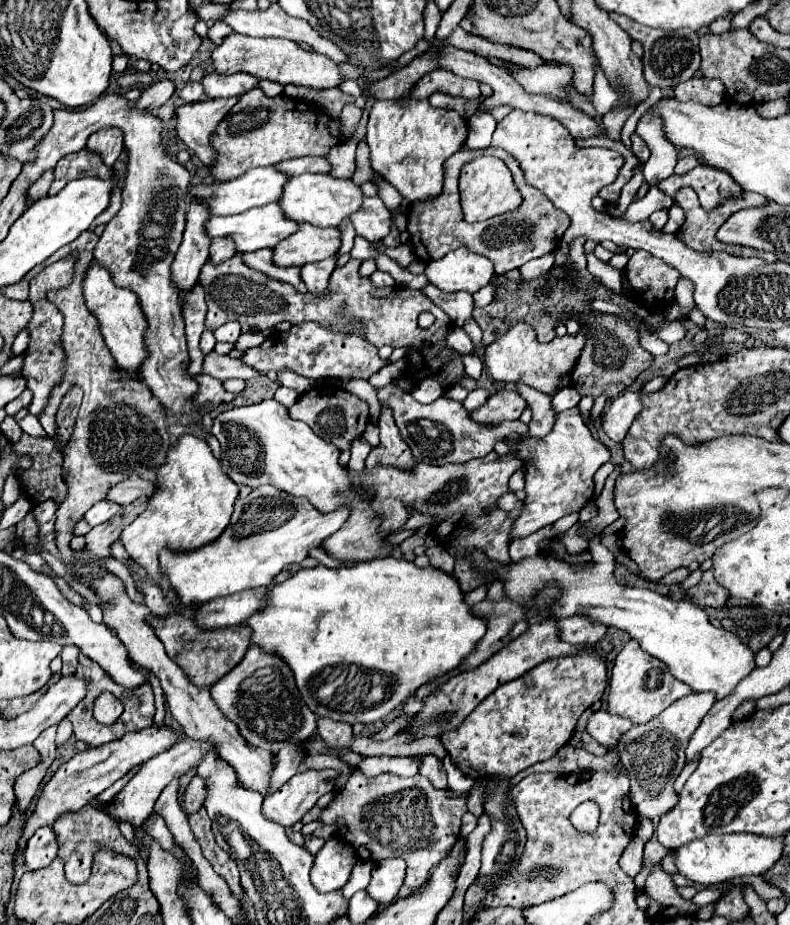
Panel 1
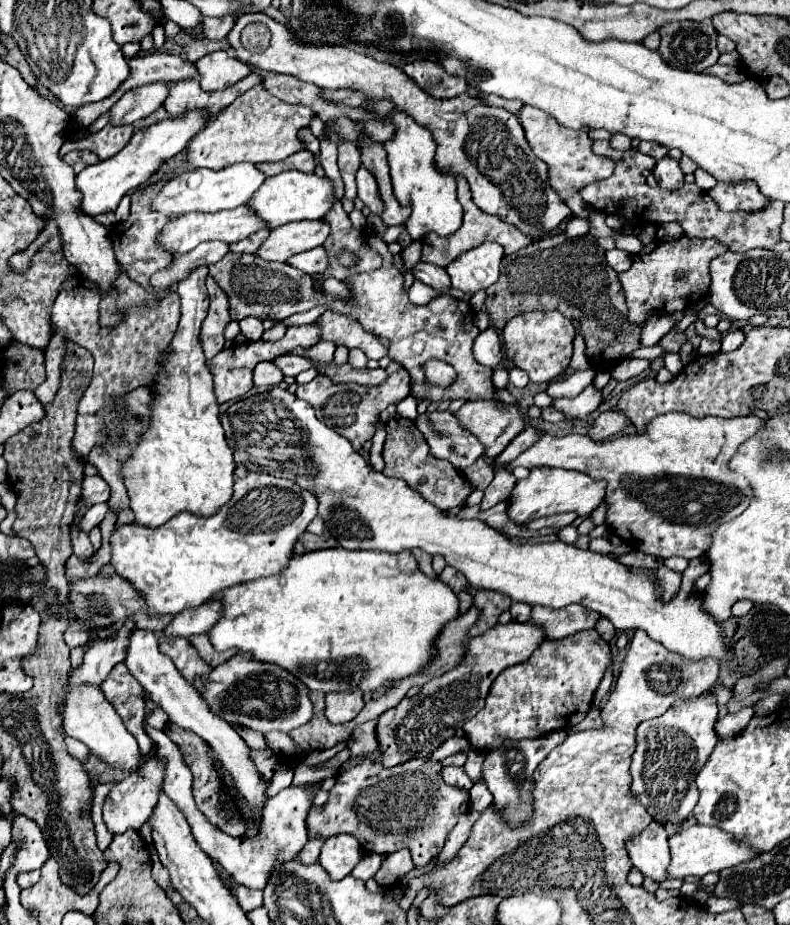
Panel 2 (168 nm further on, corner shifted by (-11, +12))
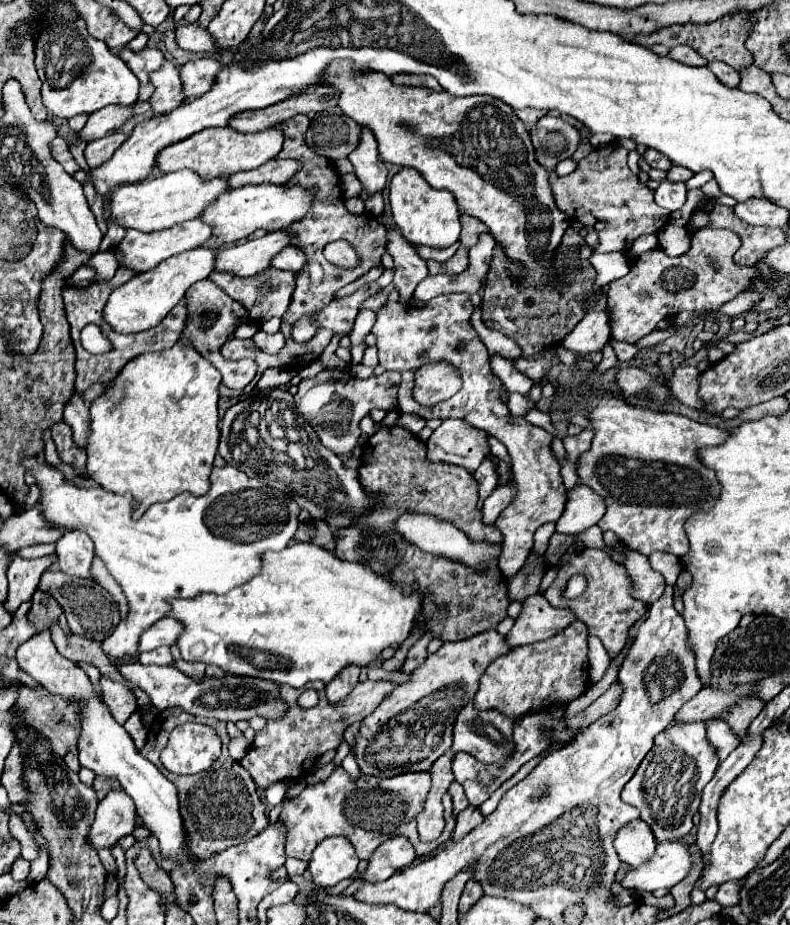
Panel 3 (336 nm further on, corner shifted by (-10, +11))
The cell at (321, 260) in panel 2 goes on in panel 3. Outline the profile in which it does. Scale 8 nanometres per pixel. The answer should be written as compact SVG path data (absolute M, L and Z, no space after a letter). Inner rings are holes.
M285 246L273 260L271 266L277 270L291 270L291 272L299 272L299 268L305 264L305 256L303 252L299 252L299 248L295 246Z

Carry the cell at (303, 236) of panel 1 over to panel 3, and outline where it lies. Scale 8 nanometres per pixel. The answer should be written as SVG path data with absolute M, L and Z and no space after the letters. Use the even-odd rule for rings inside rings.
M269 232L263 238L217 252L213 270L235 276L255 276L257 272L269 268L271 258L287 244L291 244L291 236L287 236L287 232Z

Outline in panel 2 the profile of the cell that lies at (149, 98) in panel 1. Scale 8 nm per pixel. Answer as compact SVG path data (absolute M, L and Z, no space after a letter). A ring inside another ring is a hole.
M156 81L150 85L134 87L122 95L120 101L116 101L110 109L110 123L114 125L124 125L124 123L134 123L138 119L148 117L156 109L162 107L162 103L168 97L168 83Z

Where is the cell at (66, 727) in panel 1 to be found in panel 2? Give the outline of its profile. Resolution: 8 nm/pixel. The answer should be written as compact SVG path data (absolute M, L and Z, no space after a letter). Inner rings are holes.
M66 737L66 745L68 745L68 751L70 751L76 759L84 761L84 759L88 757L88 747L86 747L84 743L80 743L78 739L74 739L74 737Z

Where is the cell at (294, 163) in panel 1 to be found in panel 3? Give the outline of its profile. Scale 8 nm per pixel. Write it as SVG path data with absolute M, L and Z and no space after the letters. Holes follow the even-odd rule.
M269 160L265 164L261 164L261 168L255 170L245 170L245 172L237 172L231 174L227 178L227 184L231 188L239 188L245 184L285 184L291 176L295 176L295 172L299 172L299 162L295 160Z

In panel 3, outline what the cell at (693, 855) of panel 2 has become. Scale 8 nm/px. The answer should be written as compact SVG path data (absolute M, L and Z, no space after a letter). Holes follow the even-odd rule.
M661 842L655 854L641 866L629 868L619 882L627 890L655 892L659 888L671 888L681 882L691 870L689 844L685 842Z

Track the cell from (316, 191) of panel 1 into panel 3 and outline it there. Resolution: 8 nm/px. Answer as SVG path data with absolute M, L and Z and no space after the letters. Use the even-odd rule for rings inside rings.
M259 184L259 186L241 186L233 188L229 192L223 192L217 200L213 200L201 214L199 220L203 220L207 226L211 226L213 234L203 244L205 248L219 248L223 244L237 242L241 238L247 238L255 230L263 228L267 232L281 230L295 220L301 220L307 214L307 208L311 206L311 196L315 190L307 188L287 188L287 186L275 186L275 184Z

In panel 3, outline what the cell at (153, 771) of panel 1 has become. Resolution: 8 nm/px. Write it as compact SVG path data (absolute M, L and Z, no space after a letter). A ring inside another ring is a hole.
M123 790L109 792L97 806L95 820L87 832L87 844L95 850L113 848L123 836L133 832L135 816L135 804Z

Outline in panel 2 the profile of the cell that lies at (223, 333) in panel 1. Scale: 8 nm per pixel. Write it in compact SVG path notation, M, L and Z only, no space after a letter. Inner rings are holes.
M244 317L240 321L240 331L242 335L246 335L248 341L258 341L264 333L264 327L262 327L262 321L256 319L256 317Z

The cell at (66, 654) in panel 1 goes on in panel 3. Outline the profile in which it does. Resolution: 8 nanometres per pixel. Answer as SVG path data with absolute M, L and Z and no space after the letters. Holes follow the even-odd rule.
M105 676L101 678L101 690L103 690L103 700L109 706L111 716L115 716L119 724L125 724L125 720L137 710L135 694L127 686L113 682Z

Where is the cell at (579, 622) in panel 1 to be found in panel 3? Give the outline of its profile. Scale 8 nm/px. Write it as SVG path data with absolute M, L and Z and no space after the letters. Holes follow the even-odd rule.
M533 594L533 596L525 598L523 610L521 610L519 618L515 620L513 628L509 630L509 634L505 636L505 642L509 648L533 644L533 642L555 636L573 620L575 620L575 616L571 610L553 608L543 598L543 594Z

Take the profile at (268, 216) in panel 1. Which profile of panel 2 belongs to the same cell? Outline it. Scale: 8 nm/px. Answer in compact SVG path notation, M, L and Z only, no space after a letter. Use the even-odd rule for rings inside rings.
M236 207L236 209L228 209L228 211L216 211L216 213L188 213L178 217L176 221L168 223L168 227L164 227L164 231L158 235L158 241L164 245L164 249L168 249L170 253L188 253L192 251L196 245L200 245L202 241L226 241L226 243L236 243L242 239L248 239L250 235L254 235L260 229L268 229L270 225L264 223L256 211L252 207Z

